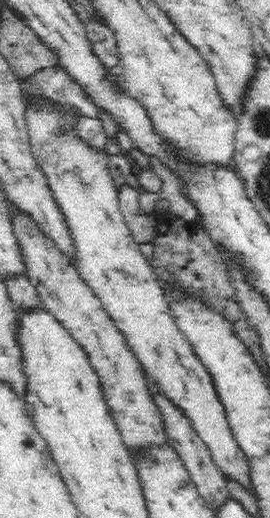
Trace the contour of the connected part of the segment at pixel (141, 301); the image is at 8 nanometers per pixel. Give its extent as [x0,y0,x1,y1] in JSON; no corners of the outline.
[25,96,248,485]

